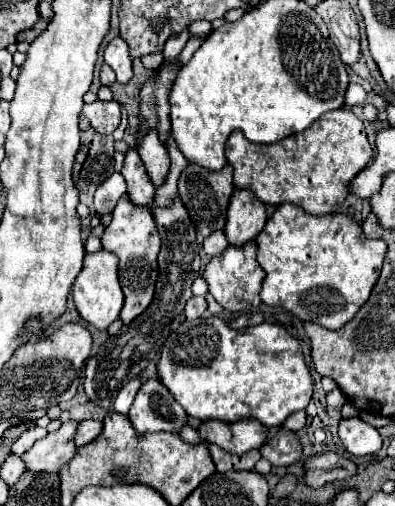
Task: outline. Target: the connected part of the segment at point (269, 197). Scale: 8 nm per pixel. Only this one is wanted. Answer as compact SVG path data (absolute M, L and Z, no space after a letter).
M339 108L315 120L307 130L275 144L253 144L241 130L235 130L227 140L225 156L233 166L235 186L251 190L263 204L291 202L307 214L325 216L335 212L349 196L351 180L367 166L373 150L363 122L351 110Z

